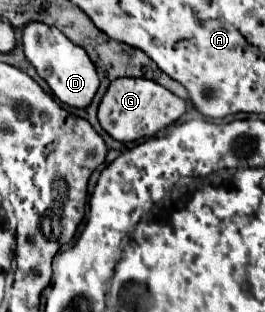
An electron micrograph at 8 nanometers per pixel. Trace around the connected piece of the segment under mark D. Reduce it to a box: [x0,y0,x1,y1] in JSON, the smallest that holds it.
[22,22,100,108]

